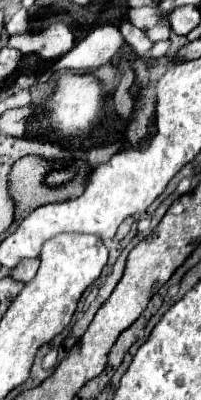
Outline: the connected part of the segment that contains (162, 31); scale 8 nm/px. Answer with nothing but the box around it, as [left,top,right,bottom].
[146,19,170,43]

